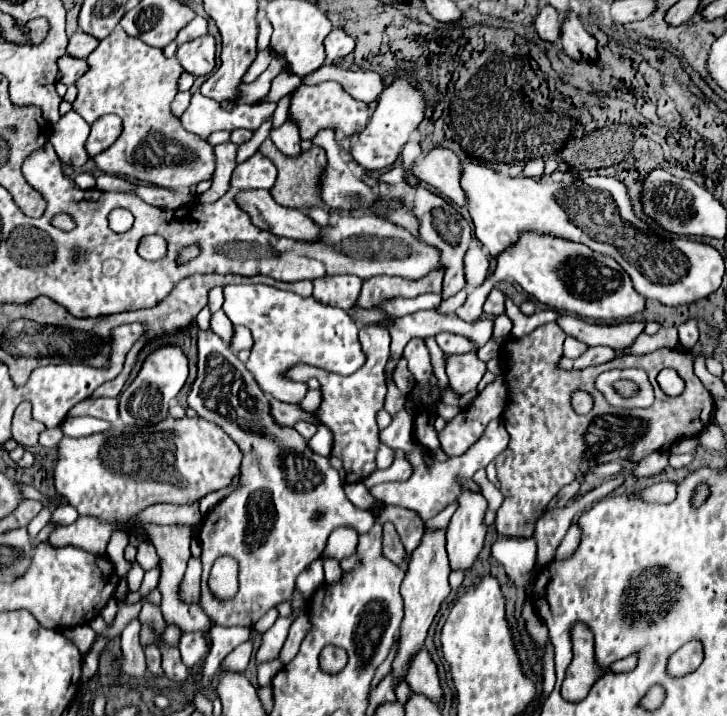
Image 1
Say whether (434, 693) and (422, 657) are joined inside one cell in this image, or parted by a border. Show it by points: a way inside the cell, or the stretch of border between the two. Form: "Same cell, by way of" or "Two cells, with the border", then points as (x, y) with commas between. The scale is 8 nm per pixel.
Same cell, by way of (429, 675)

